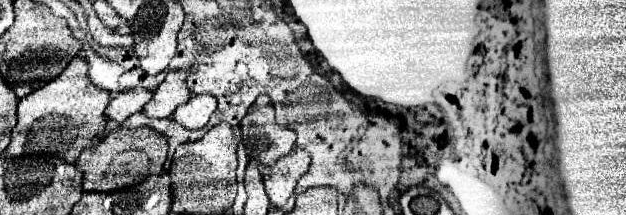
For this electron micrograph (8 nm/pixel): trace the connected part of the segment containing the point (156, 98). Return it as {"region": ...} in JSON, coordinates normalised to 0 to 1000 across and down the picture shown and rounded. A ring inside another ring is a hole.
{"region":[[[272,330],[265,367],[252,395],[243,460],[227,507],[227,535],[265,553],[272,544],[284,488],[297,479],[304,460],[304,423],[297,405],[297,340],[291,330]]]}

